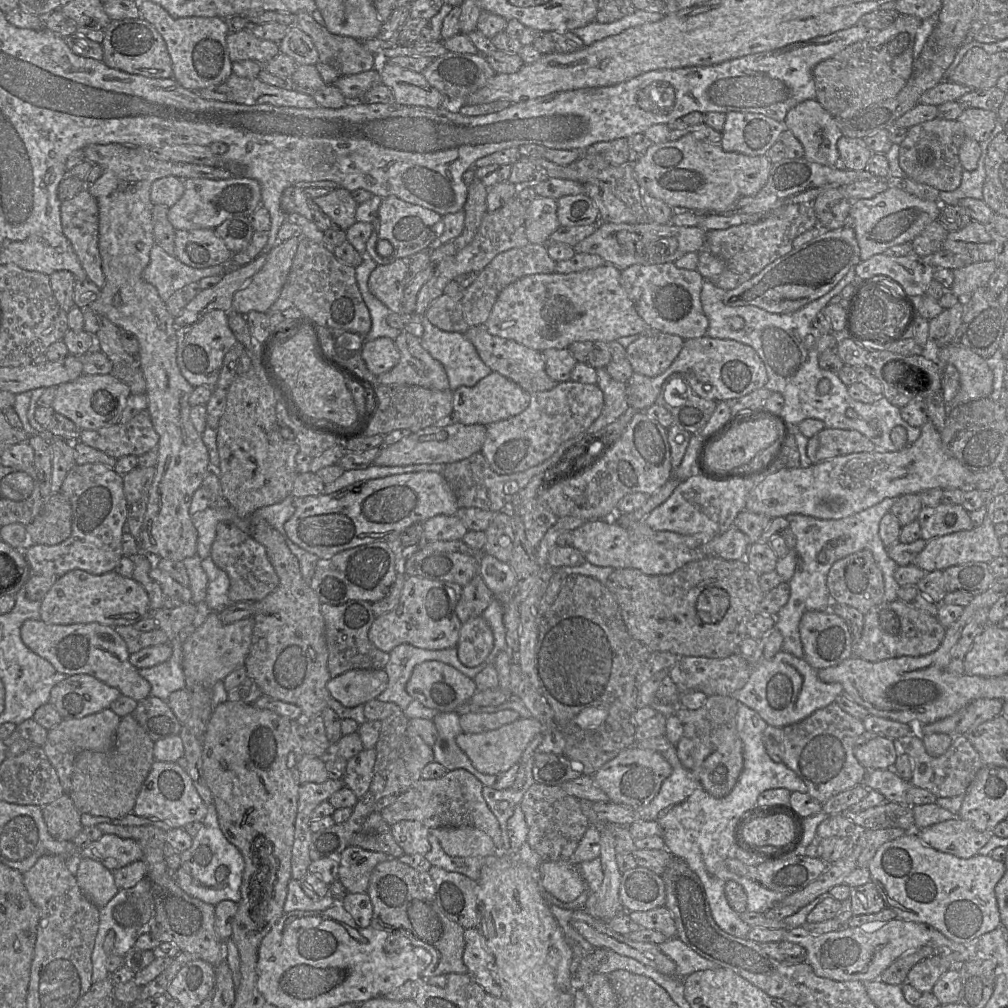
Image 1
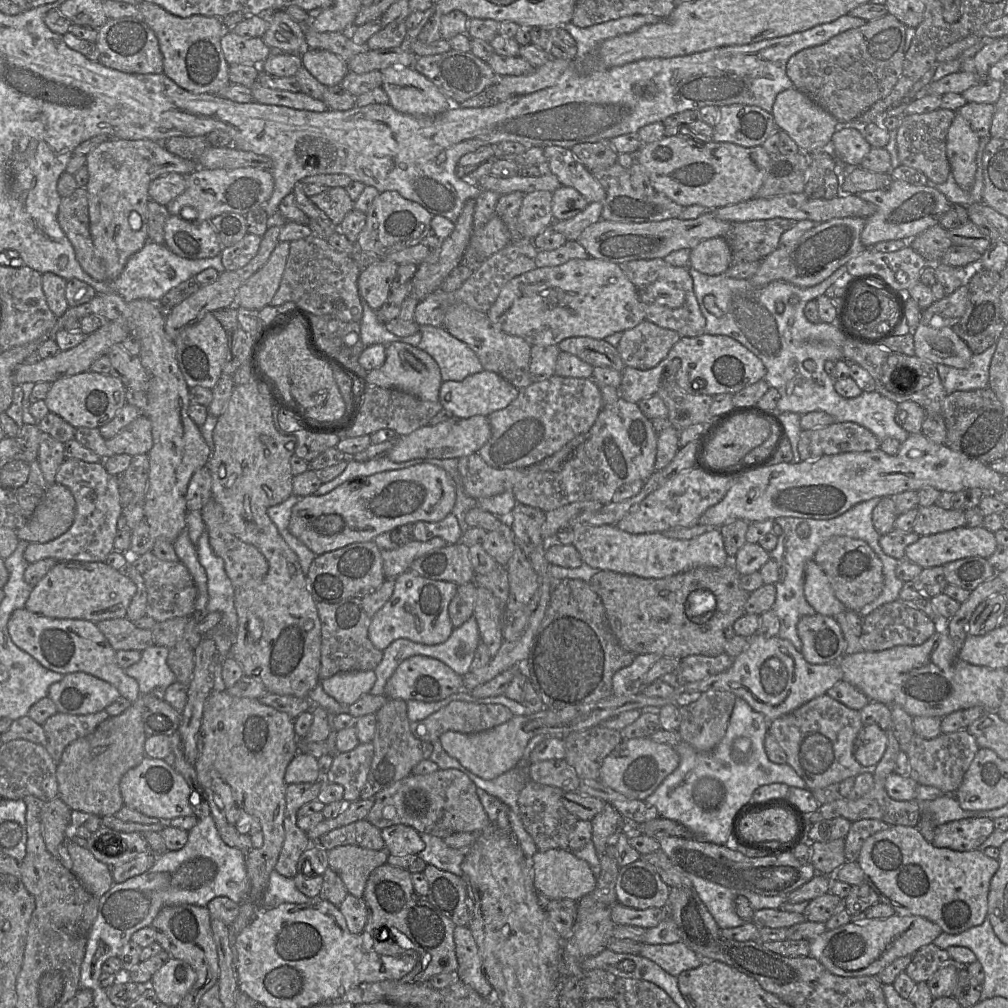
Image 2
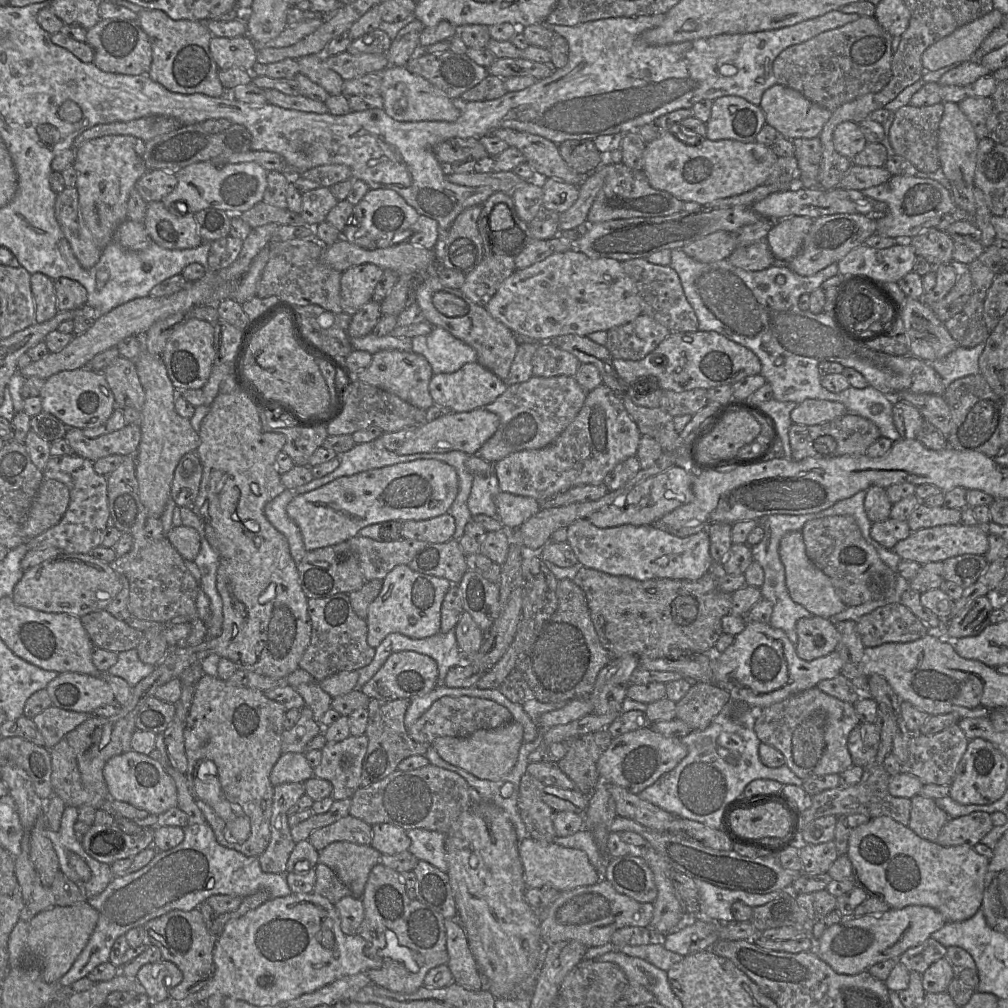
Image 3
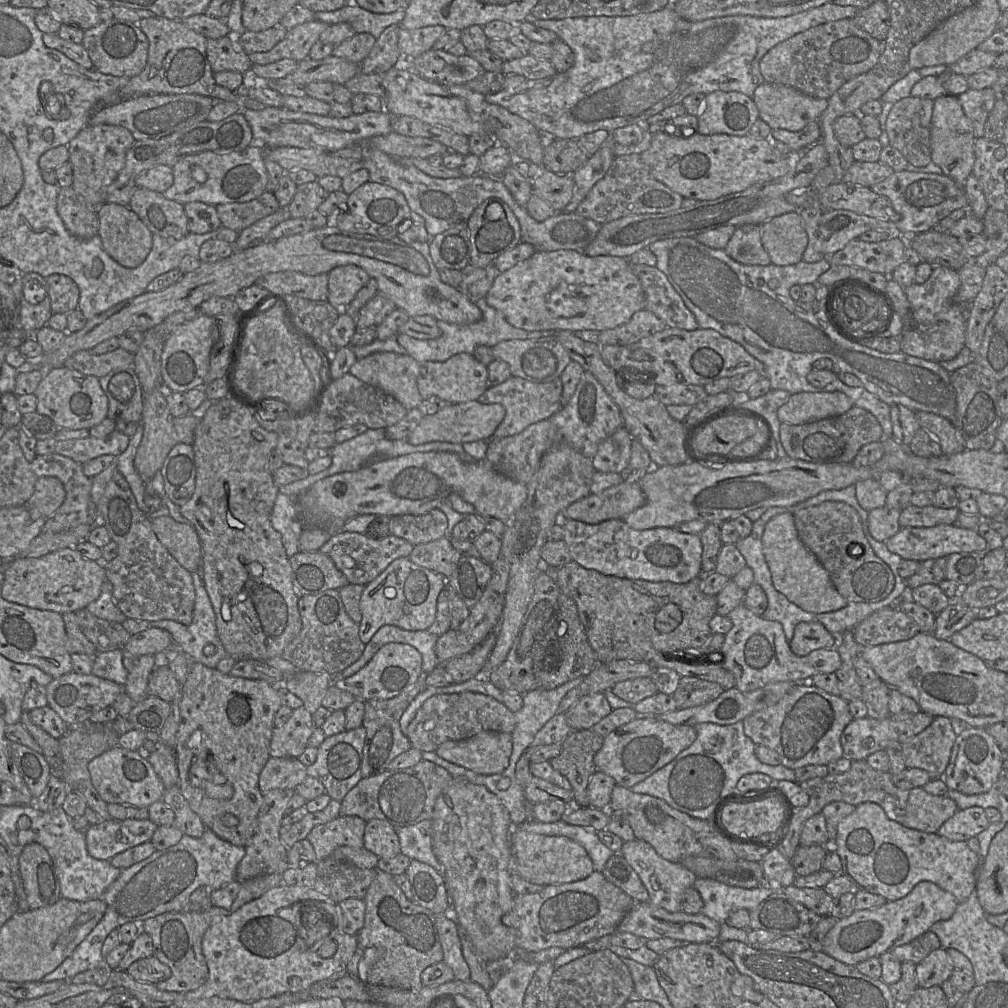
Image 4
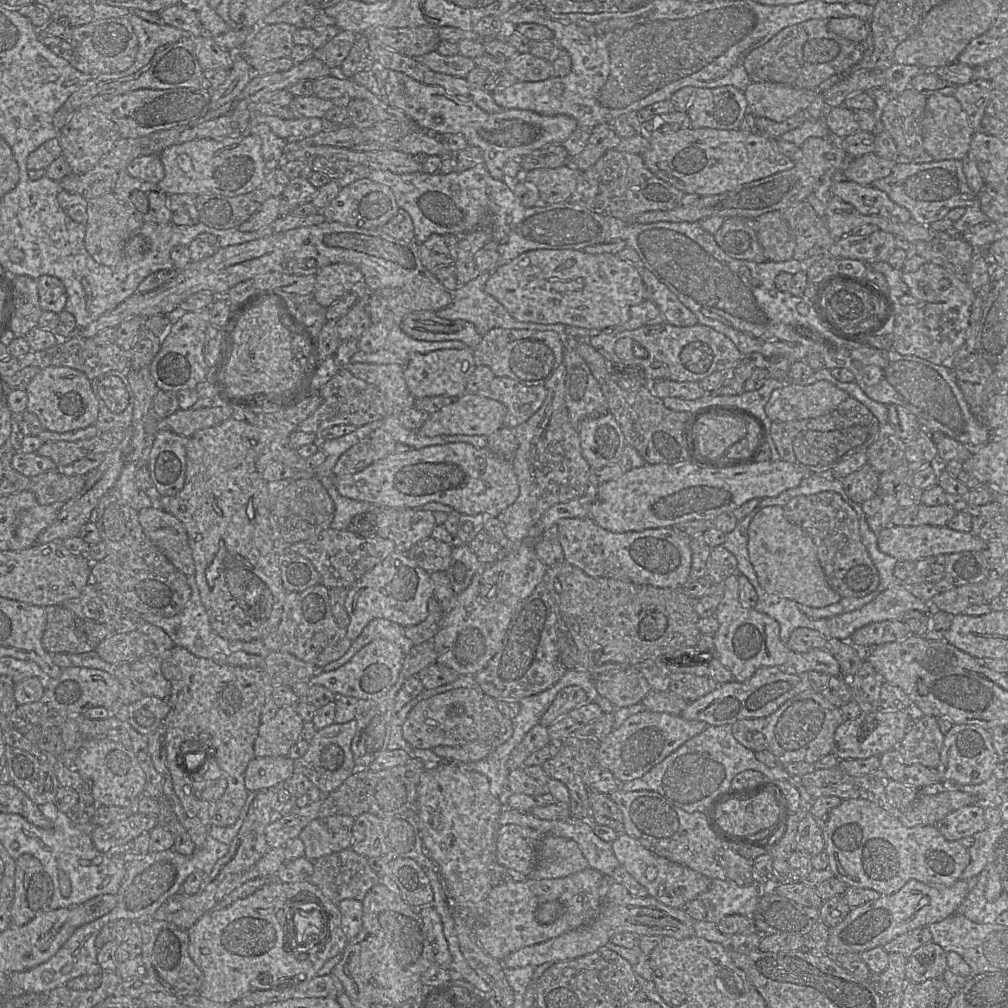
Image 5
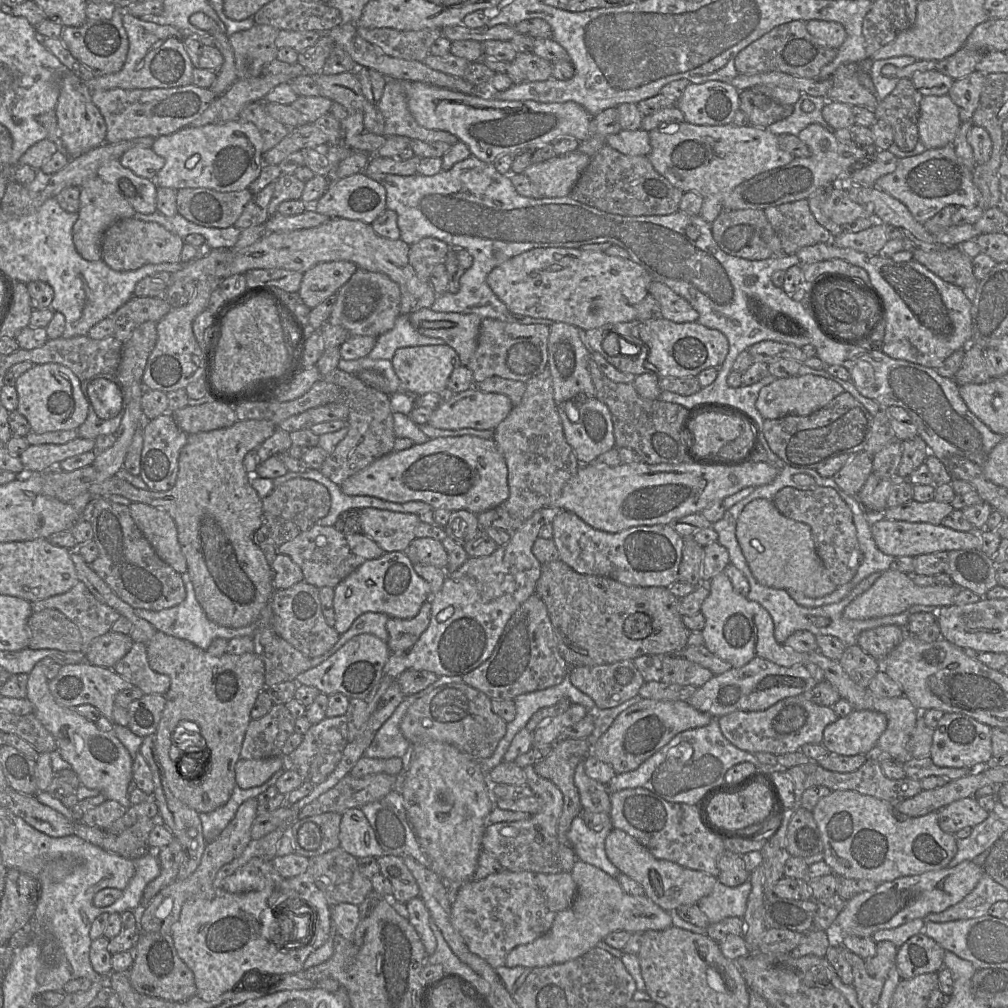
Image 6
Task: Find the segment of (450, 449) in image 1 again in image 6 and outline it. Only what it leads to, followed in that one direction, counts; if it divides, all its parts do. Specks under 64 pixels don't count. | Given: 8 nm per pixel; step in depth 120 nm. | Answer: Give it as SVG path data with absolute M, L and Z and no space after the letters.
M471 387L435 409L428 424L445 430L495 430L513 408L508 396Z

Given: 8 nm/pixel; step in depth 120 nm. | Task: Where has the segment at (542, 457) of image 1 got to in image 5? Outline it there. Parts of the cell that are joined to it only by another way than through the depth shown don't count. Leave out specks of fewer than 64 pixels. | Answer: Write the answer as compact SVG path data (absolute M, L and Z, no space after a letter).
M495 377L476 393L505 405L503 426L508 428L527 421L541 407L547 396L543 385L525 386L509 377Z

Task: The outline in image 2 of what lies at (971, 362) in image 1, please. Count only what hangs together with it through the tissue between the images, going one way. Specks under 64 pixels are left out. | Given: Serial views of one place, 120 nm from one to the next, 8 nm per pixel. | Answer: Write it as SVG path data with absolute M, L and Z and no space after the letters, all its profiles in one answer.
M921 318L912 336L915 356L958 369L969 367L973 353L952 327L933 327Z

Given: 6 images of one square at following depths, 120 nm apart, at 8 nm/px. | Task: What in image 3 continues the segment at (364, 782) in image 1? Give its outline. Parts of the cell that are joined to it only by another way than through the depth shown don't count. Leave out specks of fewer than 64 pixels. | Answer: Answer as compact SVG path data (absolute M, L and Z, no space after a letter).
M350 735L340 742L327 742L322 748L320 764L313 769L316 778L329 781L333 786L334 801L351 798L361 788L363 760L368 738Z

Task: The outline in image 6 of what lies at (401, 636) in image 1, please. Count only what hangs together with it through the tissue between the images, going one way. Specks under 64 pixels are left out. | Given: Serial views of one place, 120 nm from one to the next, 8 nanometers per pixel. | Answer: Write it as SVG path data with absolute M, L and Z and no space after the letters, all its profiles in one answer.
M385 552L380 558L364 562L334 588L334 628L341 635L351 627L358 616L366 612L383 613L390 618L414 618L419 613L423 603L429 600L431 595L429 583L417 574L413 563L409 560L405 552Z

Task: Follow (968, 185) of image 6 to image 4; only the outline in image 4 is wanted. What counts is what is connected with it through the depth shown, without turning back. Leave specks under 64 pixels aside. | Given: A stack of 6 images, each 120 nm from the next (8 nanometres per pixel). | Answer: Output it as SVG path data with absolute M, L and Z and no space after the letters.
M898 171L871 186L870 189L890 200L892 207L900 215L896 227L909 245L910 236L933 229L940 220L954 210L968 208L968 199L964 189L944 174Z

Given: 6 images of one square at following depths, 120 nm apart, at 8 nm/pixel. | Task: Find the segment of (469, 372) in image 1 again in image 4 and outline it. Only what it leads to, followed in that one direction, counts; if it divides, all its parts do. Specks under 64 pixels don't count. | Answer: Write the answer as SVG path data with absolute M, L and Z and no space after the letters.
M437 320L441 336L436 339L420 340L403 333L397 333L398 343L406 349L407 354L417 362L444 362L458 353L472 354L475 351L476 338L460 332L460 328Z

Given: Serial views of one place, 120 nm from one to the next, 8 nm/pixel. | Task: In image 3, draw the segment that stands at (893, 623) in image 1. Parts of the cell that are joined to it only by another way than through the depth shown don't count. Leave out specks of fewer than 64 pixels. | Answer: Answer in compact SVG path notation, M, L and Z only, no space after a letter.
M900 602L879 607L862 616L856 626L864 647L912 642L931 631Z

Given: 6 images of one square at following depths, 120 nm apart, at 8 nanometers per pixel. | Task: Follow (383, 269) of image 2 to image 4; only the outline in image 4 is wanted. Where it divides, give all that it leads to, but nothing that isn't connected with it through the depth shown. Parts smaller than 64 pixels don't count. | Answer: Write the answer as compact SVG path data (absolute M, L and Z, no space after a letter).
M354 264L332 269L328 273L327 302L338 310L345 308L370 279L364 269Z

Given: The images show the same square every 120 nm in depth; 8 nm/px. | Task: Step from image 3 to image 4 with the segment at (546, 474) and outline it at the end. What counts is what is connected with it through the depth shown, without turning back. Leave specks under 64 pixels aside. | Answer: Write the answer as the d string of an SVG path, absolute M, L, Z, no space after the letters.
M584 371L574 394L551 417L529 425L519 434L488 440L485 462L498 473L526 485L544 453L554 444L565 443L592 459L599 445L621 427L623 419L617 405L594 375Z

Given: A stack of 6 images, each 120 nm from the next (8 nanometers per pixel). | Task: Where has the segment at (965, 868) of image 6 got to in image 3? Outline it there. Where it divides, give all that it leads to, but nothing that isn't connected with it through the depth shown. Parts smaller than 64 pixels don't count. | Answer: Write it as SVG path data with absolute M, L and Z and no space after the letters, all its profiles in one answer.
M929 906L890 908L881 914L843 918L814 941L812 951L836 973L855 975L868 971L876 963L889 959L898 960L905 951L923 943L945 923L942 914Z

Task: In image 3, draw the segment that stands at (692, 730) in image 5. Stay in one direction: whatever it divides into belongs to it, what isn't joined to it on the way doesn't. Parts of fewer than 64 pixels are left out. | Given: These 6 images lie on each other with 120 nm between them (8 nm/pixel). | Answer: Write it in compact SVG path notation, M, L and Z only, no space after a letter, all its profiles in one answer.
M642 728L613 738L597 761L597 771L599 779L606 784L616 784L638 795L673 770L687 753L688 748L681 738L667 737L650 728Z

